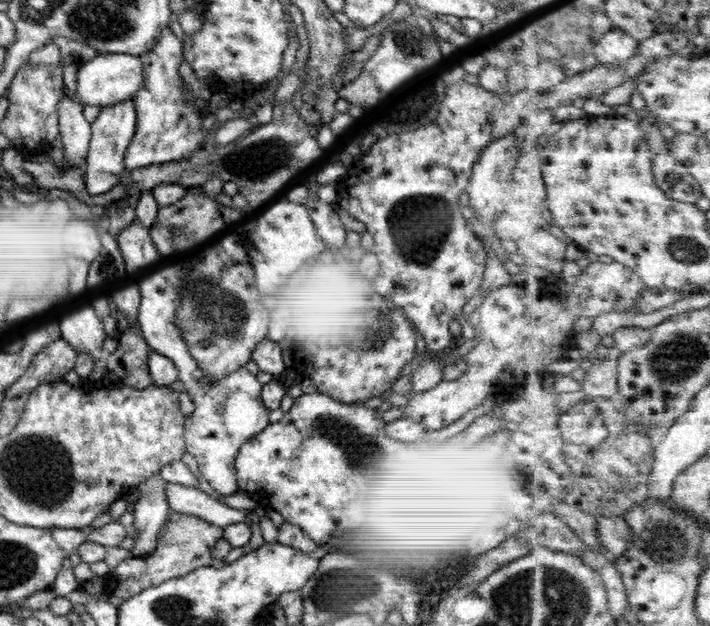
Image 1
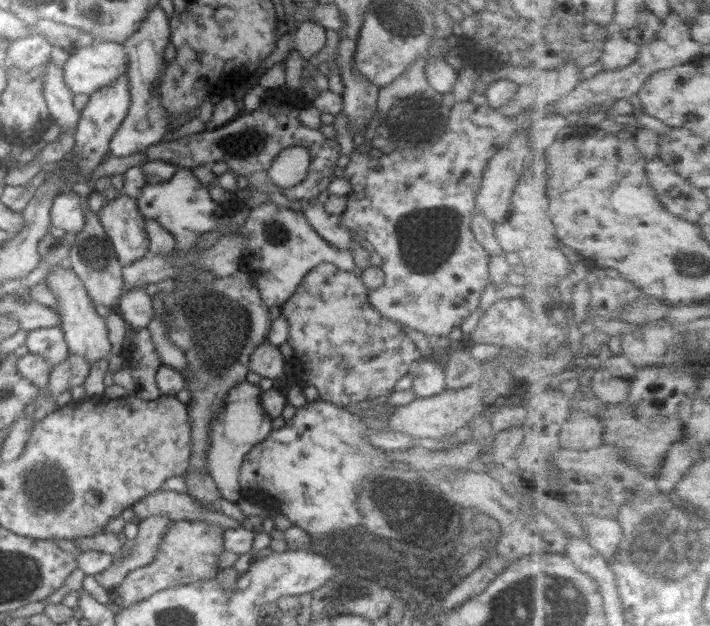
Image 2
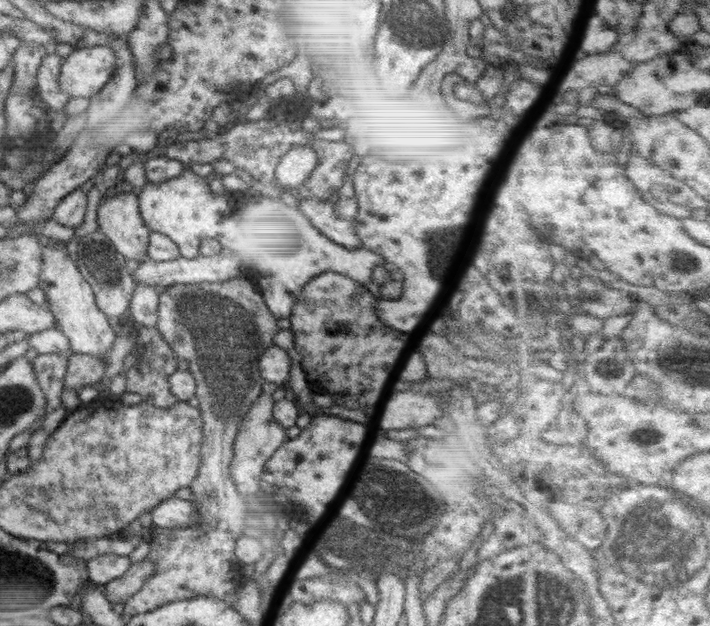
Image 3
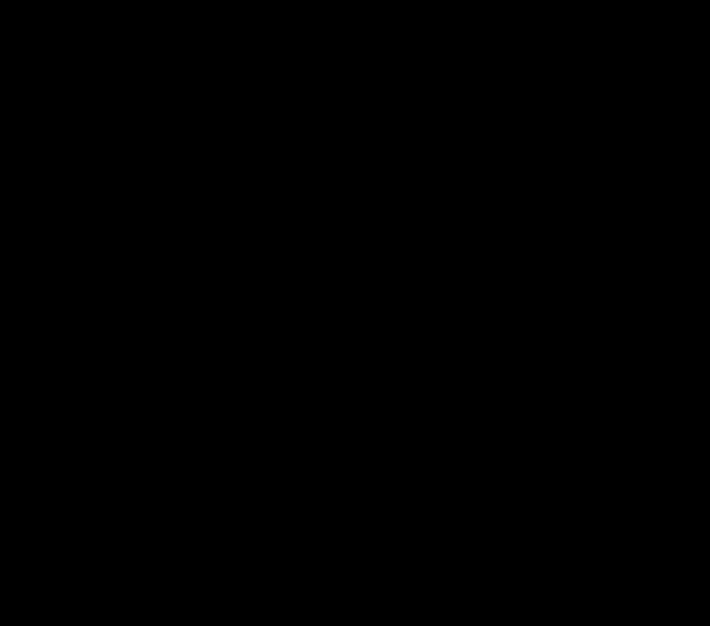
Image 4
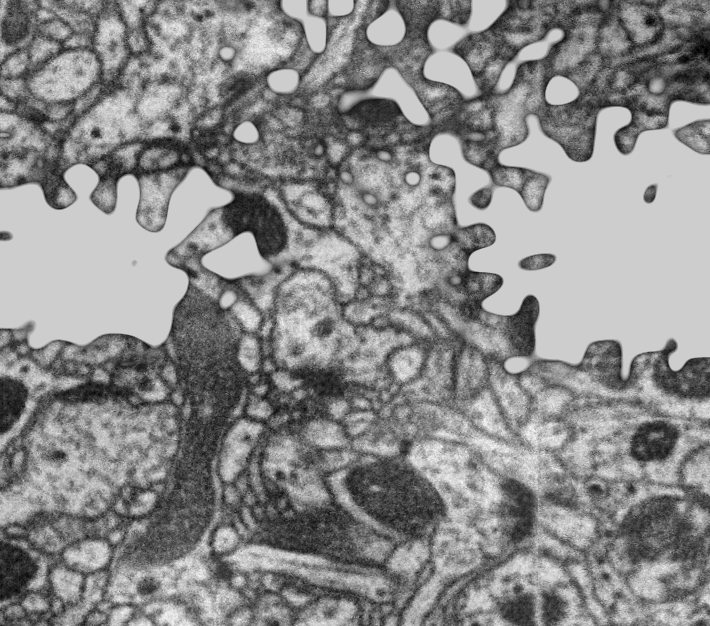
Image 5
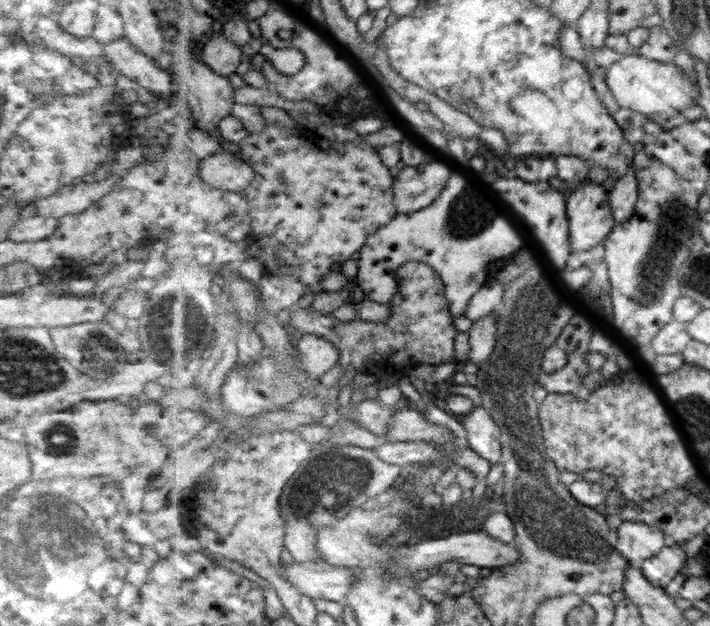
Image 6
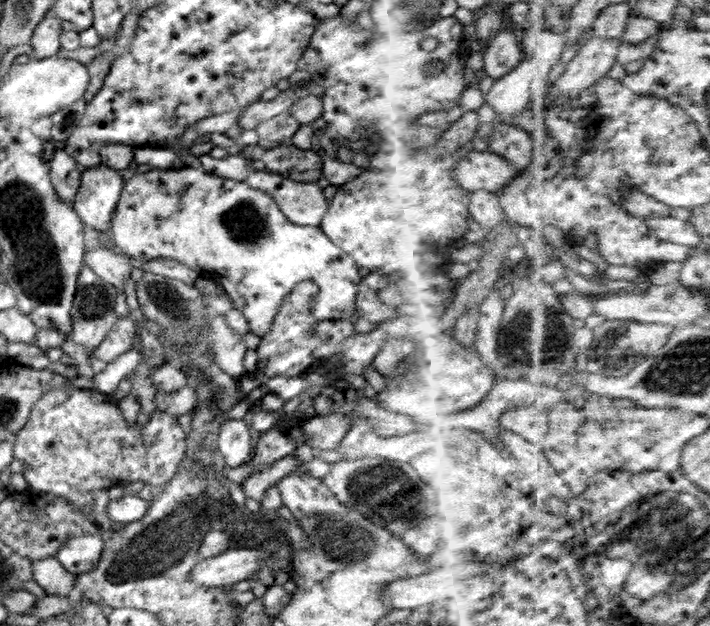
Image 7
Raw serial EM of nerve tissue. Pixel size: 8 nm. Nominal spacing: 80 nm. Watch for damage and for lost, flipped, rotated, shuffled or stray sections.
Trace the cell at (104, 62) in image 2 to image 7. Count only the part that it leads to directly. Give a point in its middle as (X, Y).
(42, 87)

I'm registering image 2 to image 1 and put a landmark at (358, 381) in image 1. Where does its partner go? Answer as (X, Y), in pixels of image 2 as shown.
(363, 389)

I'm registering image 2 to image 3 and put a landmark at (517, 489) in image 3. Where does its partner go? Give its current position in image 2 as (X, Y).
(527, 494)

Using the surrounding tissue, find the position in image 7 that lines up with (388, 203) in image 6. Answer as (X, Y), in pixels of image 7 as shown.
(334, 219)

